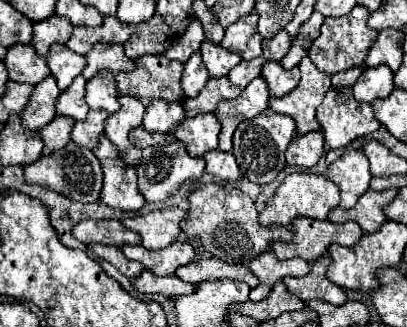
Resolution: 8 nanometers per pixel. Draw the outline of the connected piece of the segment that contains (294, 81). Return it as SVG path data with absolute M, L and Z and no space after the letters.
M266 61L262 65L262 77L268 83L272 97L282 97L298 85L298 67L286 71L280 61Z

